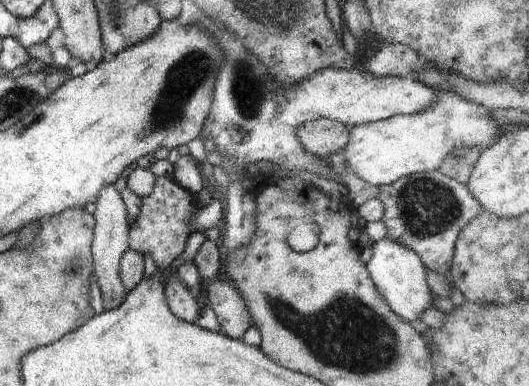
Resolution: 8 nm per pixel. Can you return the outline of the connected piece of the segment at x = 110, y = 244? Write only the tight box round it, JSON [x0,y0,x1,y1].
[91,185,130,311]

